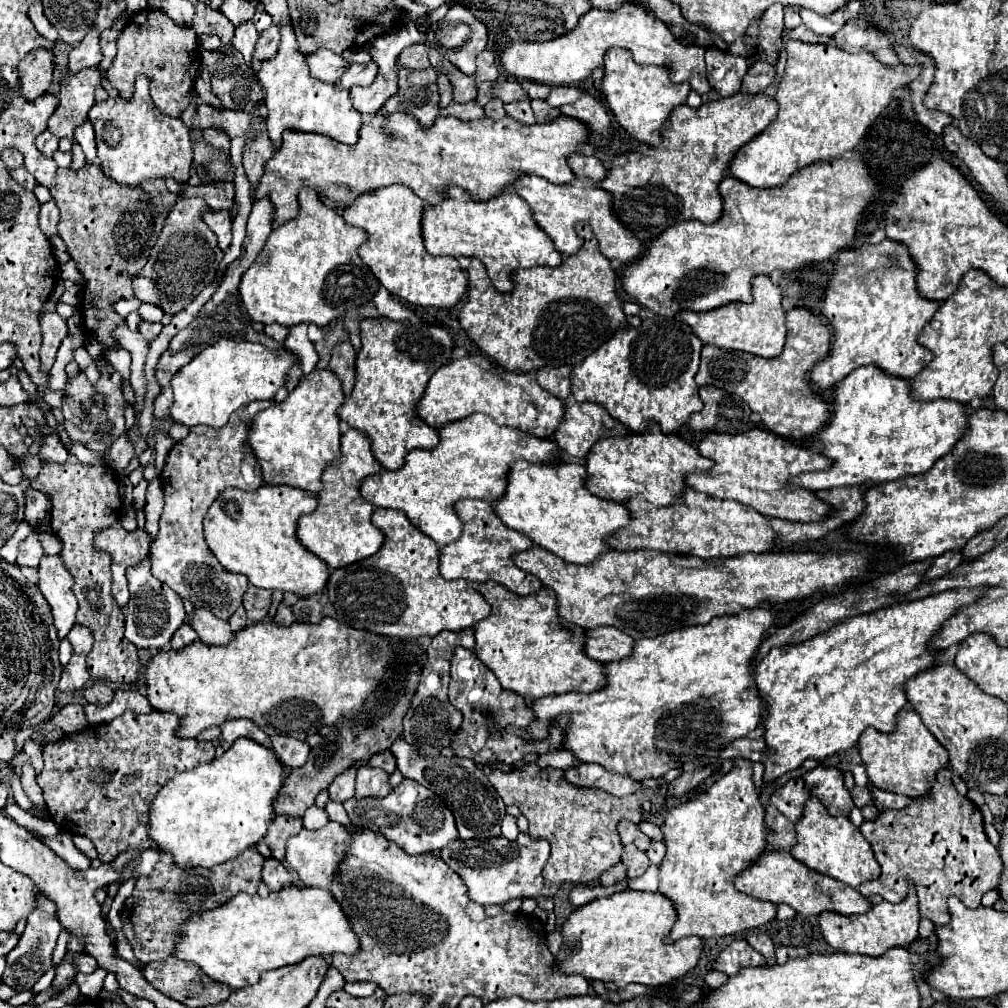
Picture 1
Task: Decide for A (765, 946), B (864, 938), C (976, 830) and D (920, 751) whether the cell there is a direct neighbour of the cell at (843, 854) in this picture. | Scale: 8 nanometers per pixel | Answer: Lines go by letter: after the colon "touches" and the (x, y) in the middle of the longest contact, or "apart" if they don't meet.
A: apart
B: apart
C: touches (874, 857)
D: apart

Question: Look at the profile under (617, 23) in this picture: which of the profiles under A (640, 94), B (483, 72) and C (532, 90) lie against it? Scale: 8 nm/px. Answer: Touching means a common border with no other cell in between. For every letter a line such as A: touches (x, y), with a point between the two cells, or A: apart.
A: touches (646, 64)
B: touches (499, 64)
C: touches (535, 82)

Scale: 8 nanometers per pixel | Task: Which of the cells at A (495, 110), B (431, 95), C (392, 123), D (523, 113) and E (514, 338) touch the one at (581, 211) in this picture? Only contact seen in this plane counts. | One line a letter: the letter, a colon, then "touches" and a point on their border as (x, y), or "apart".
A: apart
B: apart
C: touches (546, 178)
D: apart
E: touches (583, 240)

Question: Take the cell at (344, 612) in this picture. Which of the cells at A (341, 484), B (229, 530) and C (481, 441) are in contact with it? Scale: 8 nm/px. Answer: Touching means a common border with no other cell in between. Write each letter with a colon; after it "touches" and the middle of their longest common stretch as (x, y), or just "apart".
A: touches (372, 554)
B: touches (327, 580)
C: touches (411, 523)

